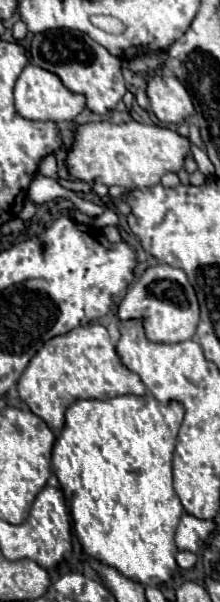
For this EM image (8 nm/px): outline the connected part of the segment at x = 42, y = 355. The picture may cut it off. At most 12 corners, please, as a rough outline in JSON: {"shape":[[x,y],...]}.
{"shape":[[107,329],[47,341],[17,387],[57,431],[79,399],[147,393]]}

